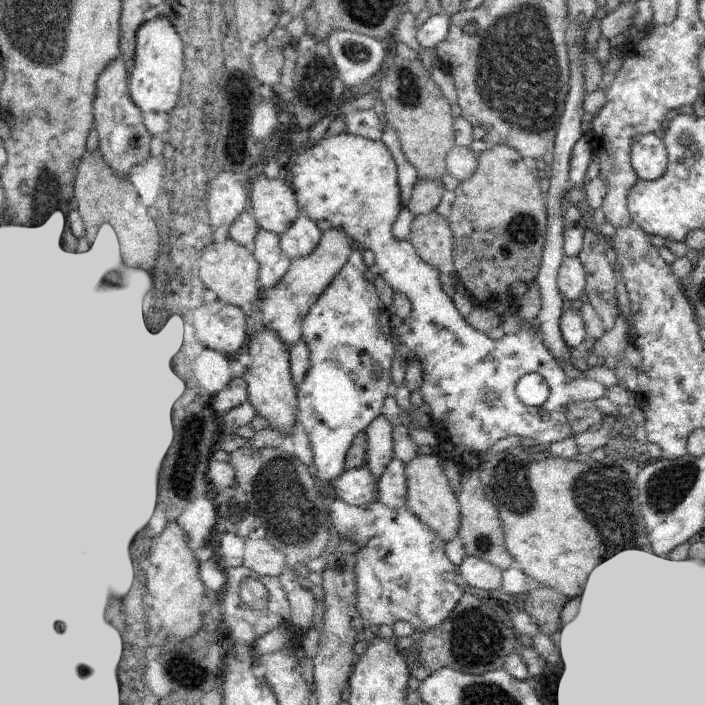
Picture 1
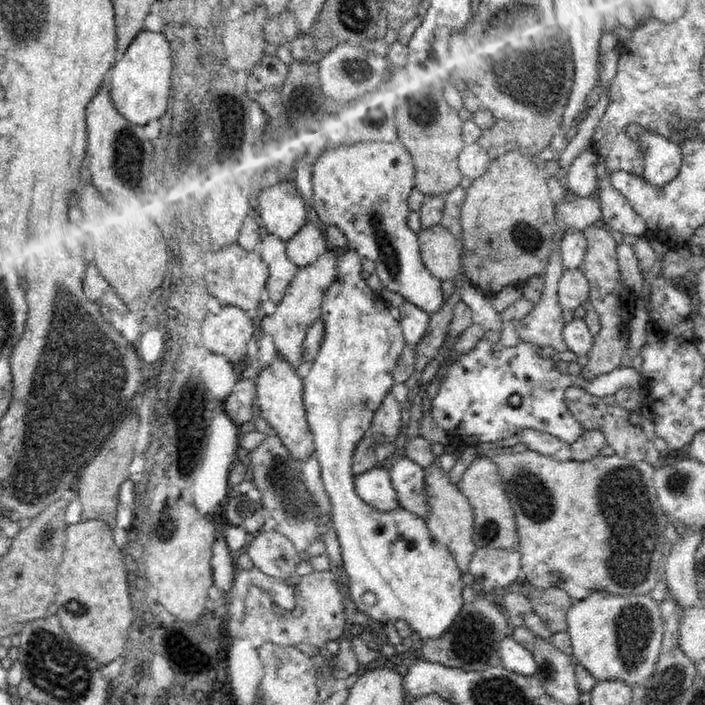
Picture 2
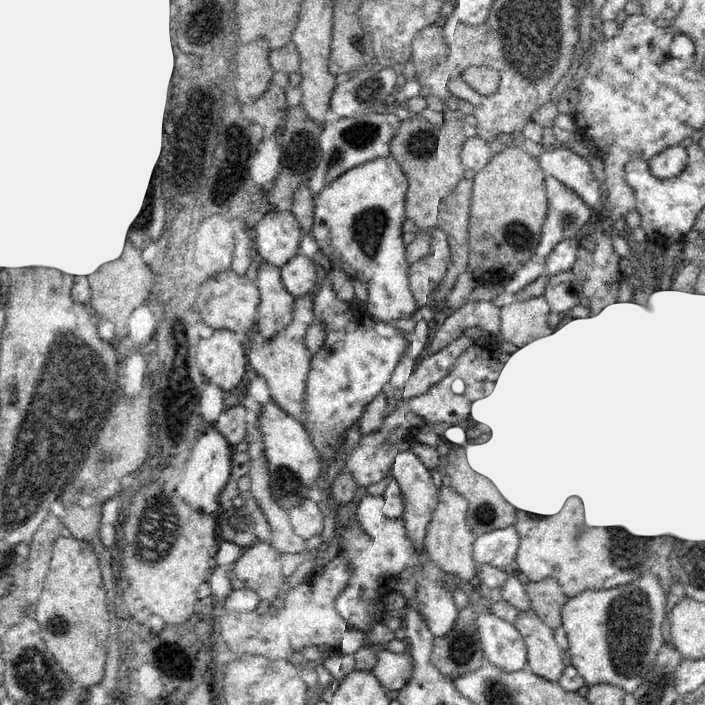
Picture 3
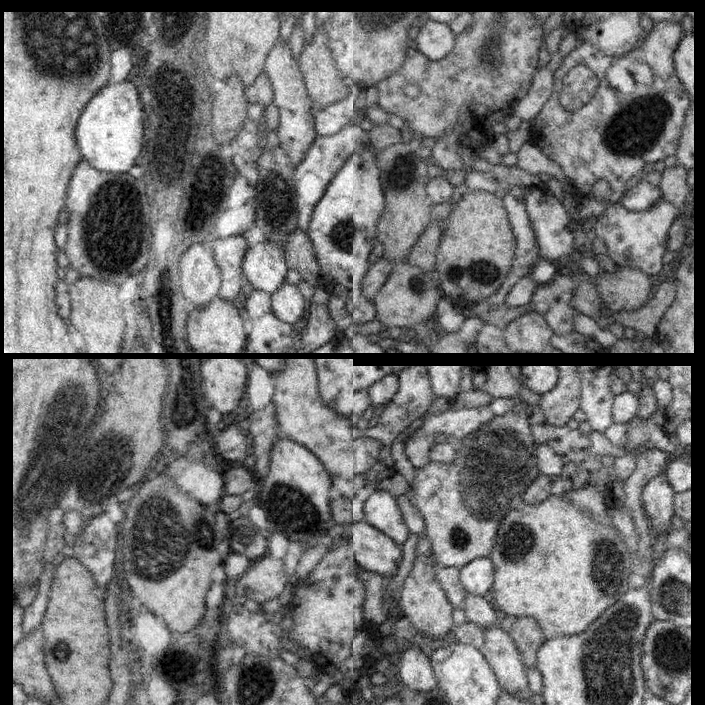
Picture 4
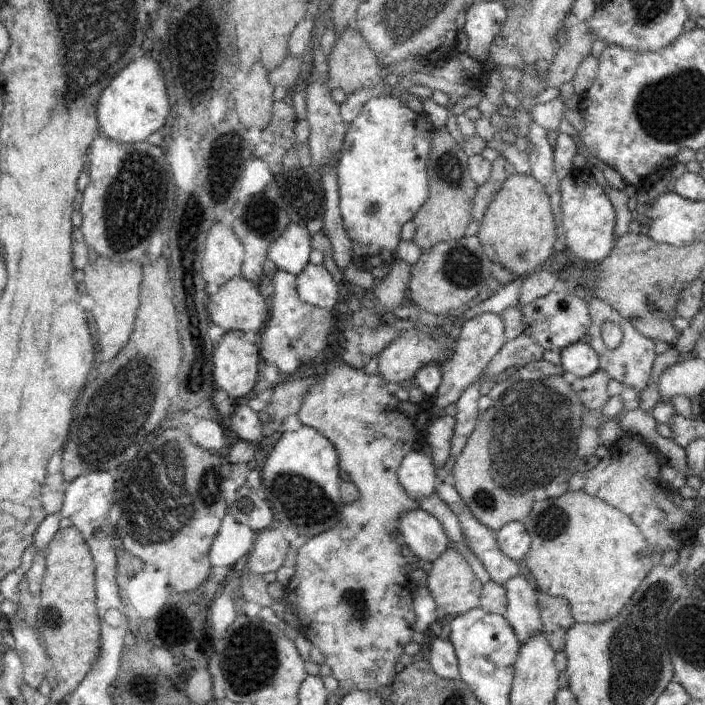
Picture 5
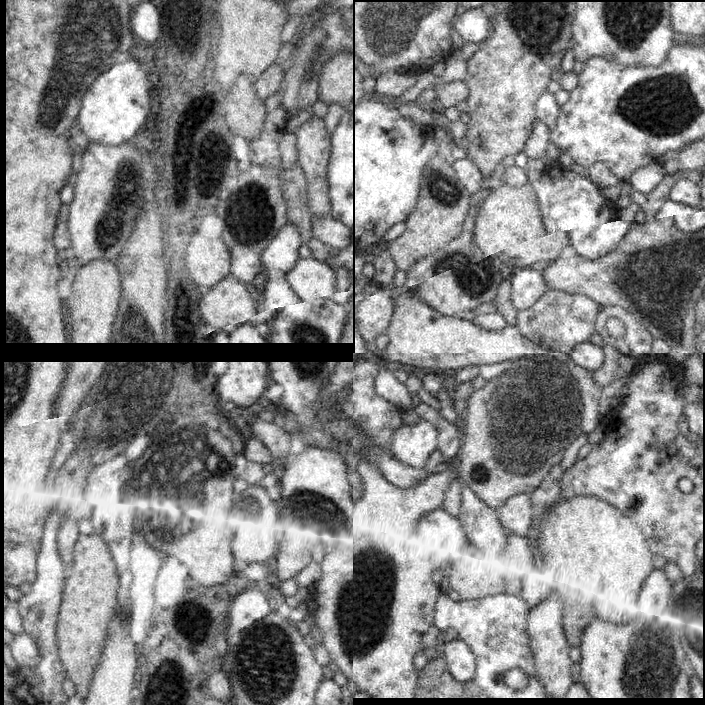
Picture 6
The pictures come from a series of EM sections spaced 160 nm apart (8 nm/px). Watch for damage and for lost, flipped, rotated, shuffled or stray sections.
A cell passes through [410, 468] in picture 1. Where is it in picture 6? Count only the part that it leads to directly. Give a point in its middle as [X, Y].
[474, 575]

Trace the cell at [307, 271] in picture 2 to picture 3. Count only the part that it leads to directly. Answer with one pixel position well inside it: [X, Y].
[284, 361]

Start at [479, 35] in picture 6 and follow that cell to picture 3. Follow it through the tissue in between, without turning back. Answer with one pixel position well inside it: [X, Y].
[470, 4]

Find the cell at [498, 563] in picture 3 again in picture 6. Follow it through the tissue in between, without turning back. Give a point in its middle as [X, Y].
[516, 517]

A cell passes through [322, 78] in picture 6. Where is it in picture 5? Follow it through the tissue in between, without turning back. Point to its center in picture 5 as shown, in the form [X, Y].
[352, 65]

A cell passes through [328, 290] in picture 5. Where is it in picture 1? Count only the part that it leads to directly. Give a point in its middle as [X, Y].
[303, 238]

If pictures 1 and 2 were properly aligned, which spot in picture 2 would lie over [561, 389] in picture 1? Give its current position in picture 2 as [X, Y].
[568, 386]

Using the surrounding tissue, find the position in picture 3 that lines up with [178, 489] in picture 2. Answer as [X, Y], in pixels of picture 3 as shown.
[169, 505]

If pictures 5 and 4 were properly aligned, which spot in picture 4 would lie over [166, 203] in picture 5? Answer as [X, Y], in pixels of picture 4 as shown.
[144, 238]

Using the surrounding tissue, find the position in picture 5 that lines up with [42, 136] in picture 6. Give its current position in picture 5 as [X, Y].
[53, 144]

